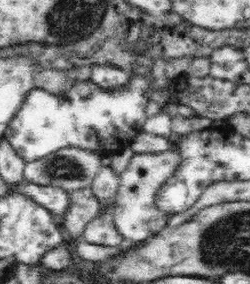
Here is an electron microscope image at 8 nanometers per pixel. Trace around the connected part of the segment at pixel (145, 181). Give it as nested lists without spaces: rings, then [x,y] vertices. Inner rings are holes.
[[[176,150],[156,154],[134,153],[130,158],[126,169],[120,174],[121,183],[112,213],[113,224],[125,243],[144,240],[165,228],[168,215],[155,208],[154,194],[182,165],[184,165],[184,154]]]

